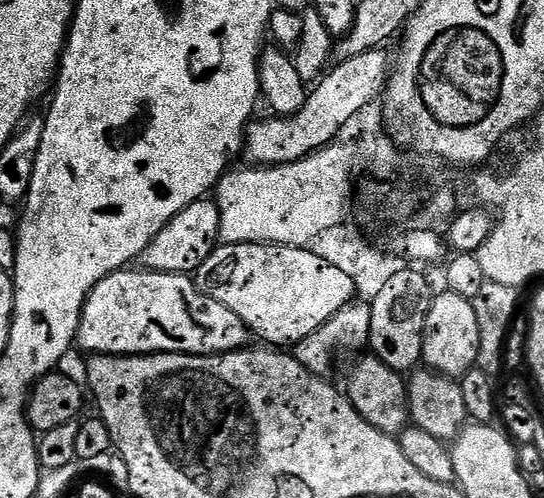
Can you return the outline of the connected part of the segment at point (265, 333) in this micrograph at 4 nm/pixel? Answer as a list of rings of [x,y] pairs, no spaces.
[[[221,244],[199,266],[195,273],[197,289],[204,296],[223,302],[227,310],[239,314],[242,322],[258,341],[269,346],[292,346],[307,338],[307,334],[325,327],[343,306],[354,303],[356,284],[336,266],[312,252],[309,246],[292,244]]]

